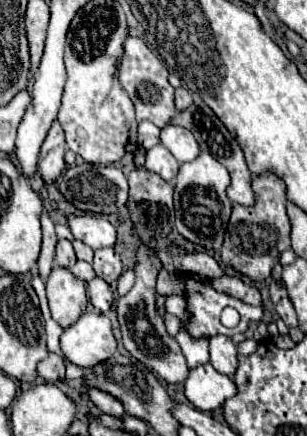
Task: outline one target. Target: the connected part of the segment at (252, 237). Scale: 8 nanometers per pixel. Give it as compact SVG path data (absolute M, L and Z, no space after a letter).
M261 174L253 178L253 192L255 192L255 206L233 206L233 214L227 228L227 238L221 248L221 264L225 268L235 270L237 274L247 276L253 282L263 282L269 278L273 266L279 262L283 250L291 248L289 240L289 218L285 212L285 186L283 180L275 178L273 174Z

